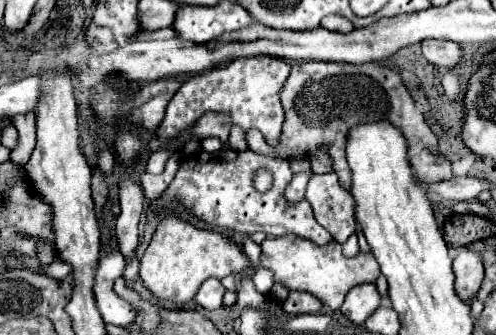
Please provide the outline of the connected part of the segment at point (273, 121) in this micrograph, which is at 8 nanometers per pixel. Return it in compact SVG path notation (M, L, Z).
M255 55L235 59L225 67L211 69L205 75L189 77L167 107L165 119L157 131L159 141L165 145L177 139L207 111L227 111L231 113L233 125L241 125L245 131L259 129L263 137L279 137L283 125L283 107L279 101L279 91L287 81L289 71L291 67L283 59L275 59L269 55Z

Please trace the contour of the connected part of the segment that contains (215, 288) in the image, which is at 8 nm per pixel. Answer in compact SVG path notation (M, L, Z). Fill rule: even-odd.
M207 279L199 287L199 291L195 295L195 301L197 301L199 307L203 307L207 311L215 311L223 305L223 293L225 293L225 287L221 285L219 279Z

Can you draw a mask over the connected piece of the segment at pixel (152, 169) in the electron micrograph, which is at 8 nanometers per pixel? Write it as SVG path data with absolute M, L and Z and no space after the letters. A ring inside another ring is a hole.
M161 149L161 151L155 151L155 153L149 157L145 171L147 171L147 173L153 173L153 175L163 173L165 163L167 163L167 159L169 159L171 155L173 155L173 151L171 151L171 149Z

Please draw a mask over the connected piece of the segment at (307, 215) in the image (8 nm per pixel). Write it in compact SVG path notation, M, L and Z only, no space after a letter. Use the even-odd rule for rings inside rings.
M251 149L247 151L197 151L193 155L187 155L181 159L179 169L171 185L163 191L159 199L155 199L151 205L165 205L165 203L181 203L189 213L193 213L197 219L205 221L207 225L215 225L221 229L239 231L245 235L253 235L257 231L263 231L267 235L279 237L279 235L299 235L305 239L311 239L313 243L327 245L331 241L331 235L325 227L321 227L311 211L311 205L307 201L287 205L283 191L293 179L293 173L289 169L287 159L273 159L265 155L257 155ZM259 167L269 167L275 181L273 189L267 193L259 193L253 187L253 175ZM273 223L285 223L285 227L267 227Z

